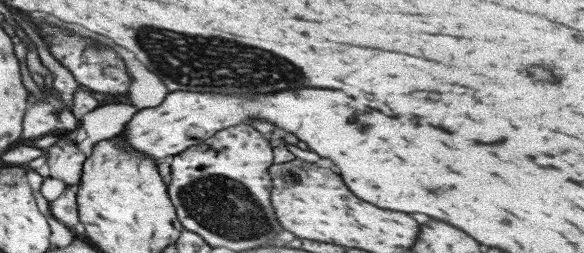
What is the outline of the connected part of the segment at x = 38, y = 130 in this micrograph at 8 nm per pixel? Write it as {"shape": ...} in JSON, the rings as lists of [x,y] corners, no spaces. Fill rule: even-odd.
{"shape":[[[39,87],[39,89],[42,91],[43,97],[45,97],[45,102],[34,99],[33,104],[27,106],[27,109],[24,111],[20,135],[23,139],[41,138],[45,133],[51,133],[51,131],[57,134],[63,132],[55,111],[65,106],[54,89],[55,95],[49,95],[42,87]]]}

